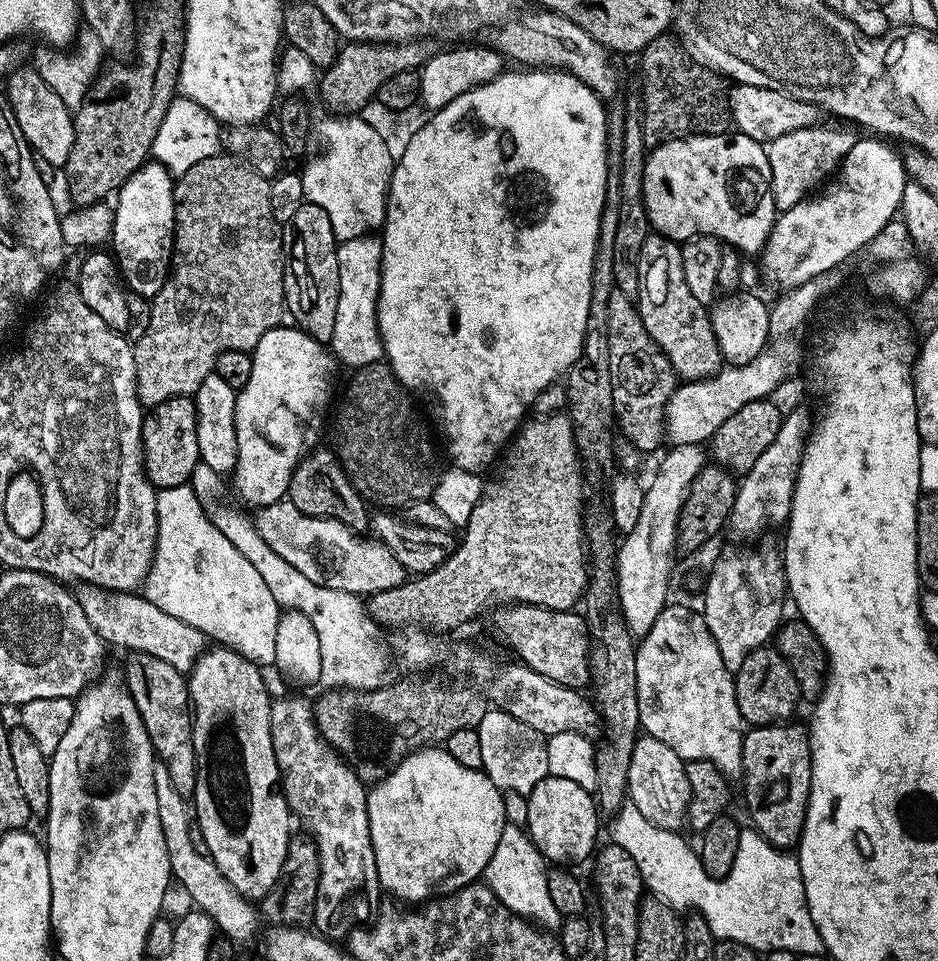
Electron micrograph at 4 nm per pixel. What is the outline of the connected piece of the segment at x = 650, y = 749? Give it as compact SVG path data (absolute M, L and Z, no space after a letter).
M647 734L636 737L634 754L630 754L630 770L628 771L628 794L627 799L654 826L680 830L686 824L686 809L690 802L690 778L686 778L684 769L686 761L666 742L658 742L658 738Z

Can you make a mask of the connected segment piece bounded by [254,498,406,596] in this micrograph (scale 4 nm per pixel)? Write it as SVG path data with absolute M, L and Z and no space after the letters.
M287 498L259 509L254 521L263 541L315 584L359 596L371 596L406 582L405 568L384 543L371 537L356 537L359 535L353 529L337 519L304 514Z

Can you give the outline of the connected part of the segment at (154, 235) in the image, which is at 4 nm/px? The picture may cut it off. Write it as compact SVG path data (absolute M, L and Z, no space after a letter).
M145 162L115 193L110 248L129 293L155 298L168 279L176 235L173 187L174 177L162 165Z

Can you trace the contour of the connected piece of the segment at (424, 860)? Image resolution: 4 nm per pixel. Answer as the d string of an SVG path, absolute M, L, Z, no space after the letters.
M440 746L431 748L419 748L416 752L411 752L405 760L393 767L384 780L379 780L376 784L367 789L368 793L368 822L370 824L370 842L374 846L374 862L378 866L378 878L380 887L385 893L397 896L400 900L405 900L405 905L420 906L429 898L443 898L452 895L460 888L468 884L477 883L483 877L486 866L490 858L494 858L494 850L498 846L498 838L502 838L502 830L506 823L506 811L503 810L504 793L490 778L478 768L467 768L462 766L462 762L457 762L450 758L450 754Z

